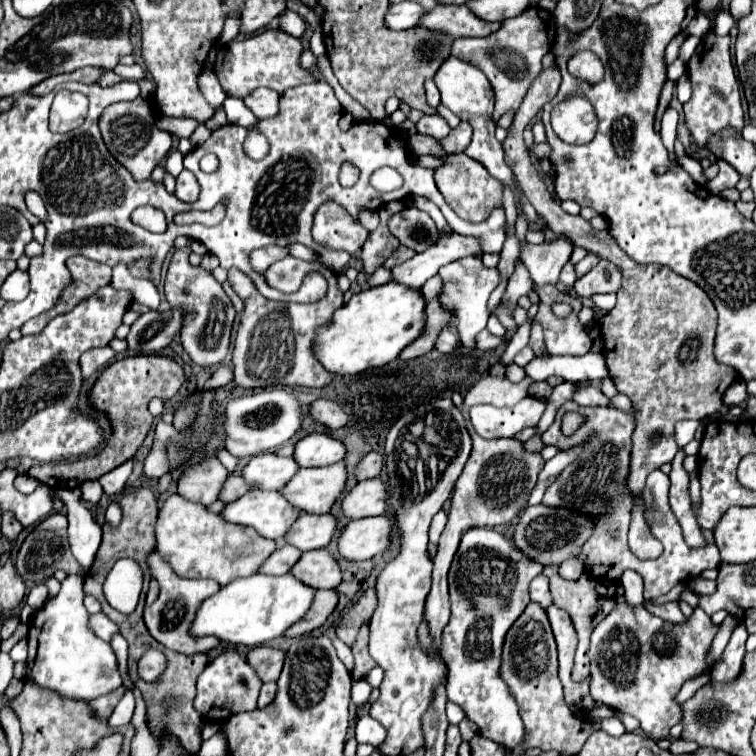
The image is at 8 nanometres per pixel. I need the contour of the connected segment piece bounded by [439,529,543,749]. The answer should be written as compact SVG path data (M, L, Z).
M469 529L461 537L461 545L453 557L449 569L449 593L451 593L451 617L441 633L441 657L447 663L447 697L457 703L469 721L479 727L479 733L507 749L515 749L525 741L525 725L519 715L515 697L511 695L507 683L499 675L503 641L509 627L519 619L519 615L529 605L529 583L543 571L543 565L529 559L521 549L515 547L513 539L495 529Z

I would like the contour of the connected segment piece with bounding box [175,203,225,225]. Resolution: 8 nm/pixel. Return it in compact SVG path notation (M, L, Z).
M217 203L217 207L209 211L187 211L177 213L175 223L205 223L205 225L217 225L225 217L225 205Z

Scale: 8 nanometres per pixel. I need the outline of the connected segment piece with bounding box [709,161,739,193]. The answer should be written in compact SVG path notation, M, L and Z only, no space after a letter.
M721 161L719 163L719 175L713 181L709 181L709 191L711 193L721 193L727 187L735 187L737 181L739 181L737 171L733 171L733 167L729 167L729 163Z

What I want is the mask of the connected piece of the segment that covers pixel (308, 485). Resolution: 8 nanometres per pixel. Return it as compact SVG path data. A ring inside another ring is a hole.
M339 461L327 467L299 469L281 493L305 513L329 513L333 503L341 499L345 483L347 465L345 461Z

